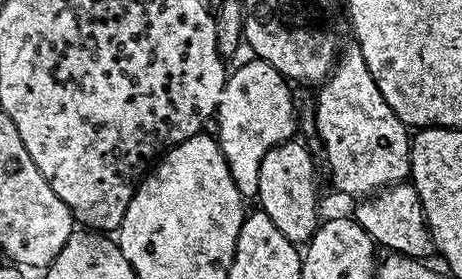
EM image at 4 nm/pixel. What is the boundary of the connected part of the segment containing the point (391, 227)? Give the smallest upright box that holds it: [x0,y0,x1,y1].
[352,180,435,260]

